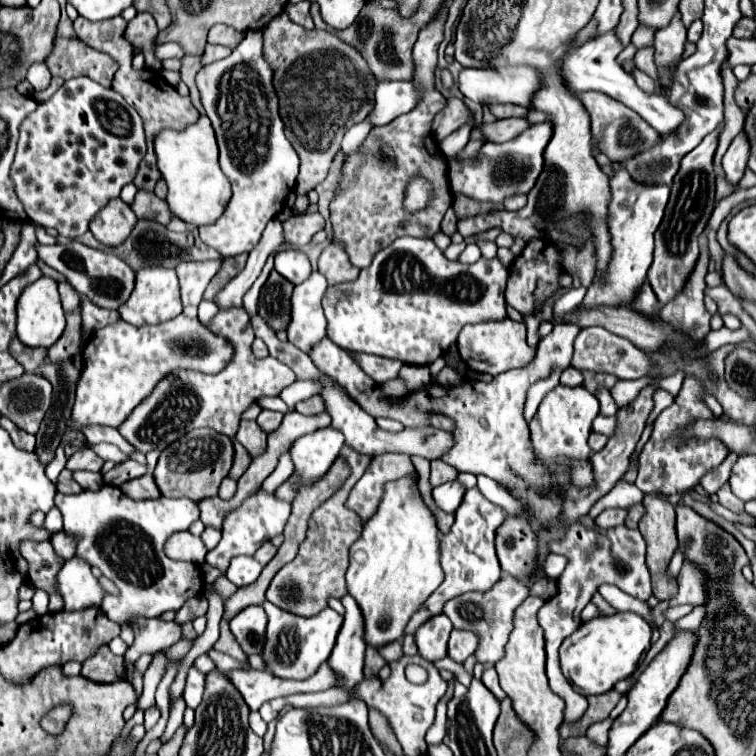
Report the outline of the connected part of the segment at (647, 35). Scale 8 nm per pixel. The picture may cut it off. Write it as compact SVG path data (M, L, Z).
M639 26L637 30L635 30L635 34L633 34L633 44L637 46L637 48L643 48L643 46L651 46L653 44L653 34L655 34L655 30L653 28L649 28L649 26Z

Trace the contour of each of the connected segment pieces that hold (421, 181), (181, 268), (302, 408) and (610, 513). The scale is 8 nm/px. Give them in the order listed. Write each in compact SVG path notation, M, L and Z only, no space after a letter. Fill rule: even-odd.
M413 178L405 192L405 210L417 212L425 208L431 200L431 184L425 178Z
M221 260L181 262L175 268L179 276L183 306L199 306L209 280L219 272L219 268L221 268Z
M319 395L313 396L308 400L299 402L297 404L297 412L305 416L313 416L325 412L322 399Z
M607 508L595 518L595 522L601 528L613 528L613 526L621 526L625 522L625 518L627 518L627 510L623 510L623 508Z

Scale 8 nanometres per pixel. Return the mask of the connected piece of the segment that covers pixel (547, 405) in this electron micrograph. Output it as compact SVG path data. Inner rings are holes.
M555 386L539 404L537 414L529 422L531 440L535 452L543 460L551 460L553 456L567 456L571 460L585 460L591 456L591 448L587 446L587 438L591 434L591 422L599 414L599 400L583 386Z

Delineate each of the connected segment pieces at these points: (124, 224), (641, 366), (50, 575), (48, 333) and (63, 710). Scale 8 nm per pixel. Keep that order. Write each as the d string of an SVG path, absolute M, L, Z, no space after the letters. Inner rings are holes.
M121 198L111 200L93 220L89 230L93 232L95 240L99 240L105 246L119 246L127 240L131 230L135 228L137 218L129 204L125 204Z
M589 326L583 328L573 344L573 358L571 358L571 366L575 370L593 370L593 372L607 372L607 374L615 374L617 378L625 378L625 380L635 380L635 378L643 378L647 376L653 368L655 362L641 350L637 350L629 340L615 336L611 332L607 332L601 326Z
M23 542L21 554L29 562L29 582L49 594L49 612L59 612L63 598L57 592L57 574L65 560L53 550L51 542Z
M41 276L33 284L25 286L17 300L17 326L15 326L17 338L31 348L37 348L37 346L49 348L59 340L63 328L65 328L65 312L61 308L57 282L53 278Z
M61 704L61 706L55 706L51 712L47 712L41 720L41 726L47 734L53 734L57 736L59 732L63 732L67 720L71 718L71 706L69 704Z

